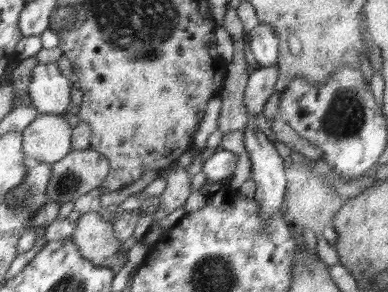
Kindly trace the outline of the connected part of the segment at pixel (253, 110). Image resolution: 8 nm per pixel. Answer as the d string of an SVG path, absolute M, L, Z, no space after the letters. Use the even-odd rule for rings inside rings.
M277 65L260 67L249 74L243 104L247 114L252 118L263 112L266 101L274 93L278 75L279 68Z

